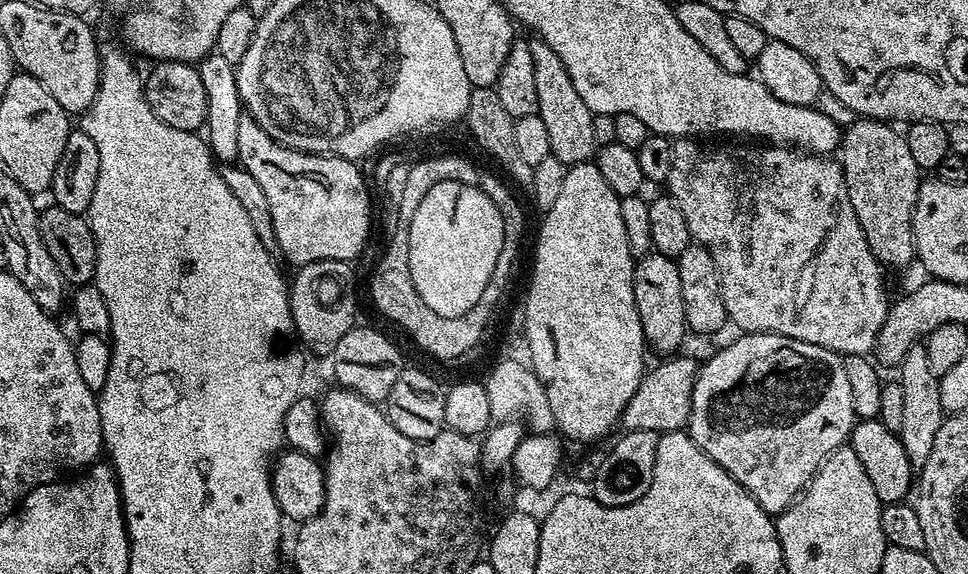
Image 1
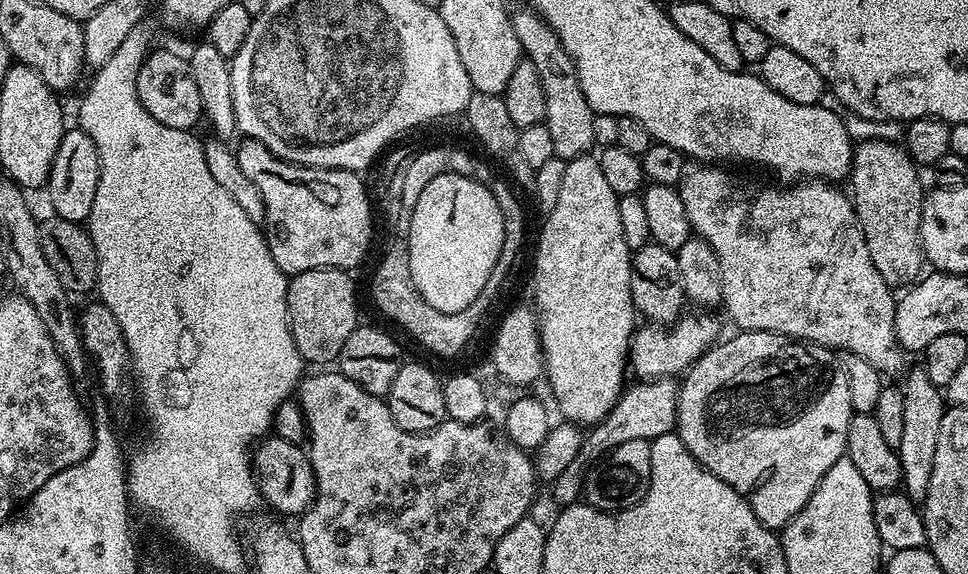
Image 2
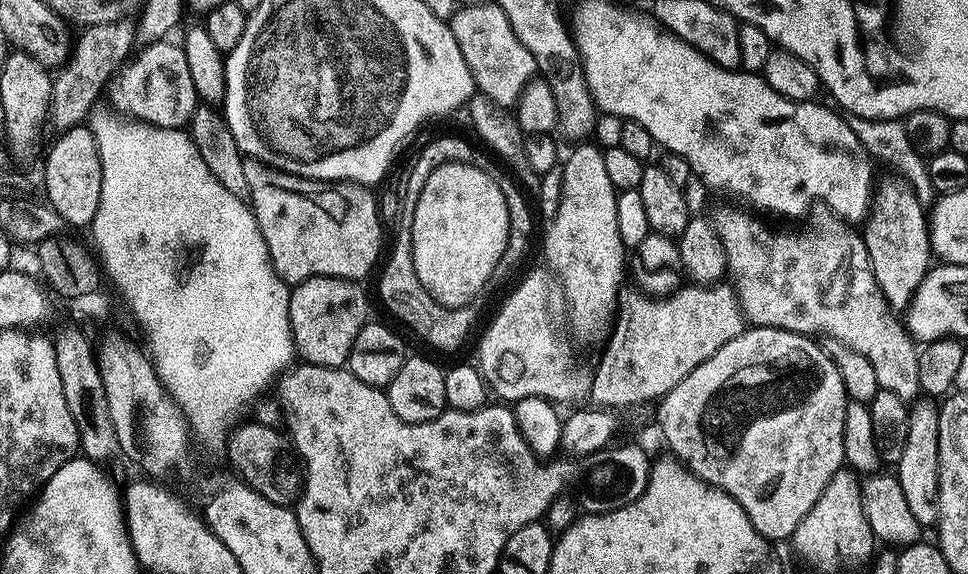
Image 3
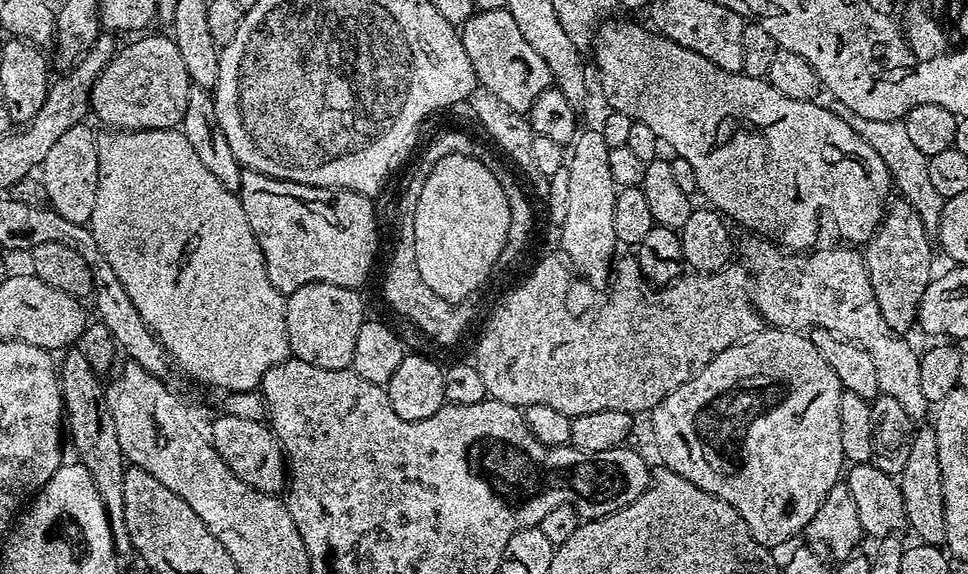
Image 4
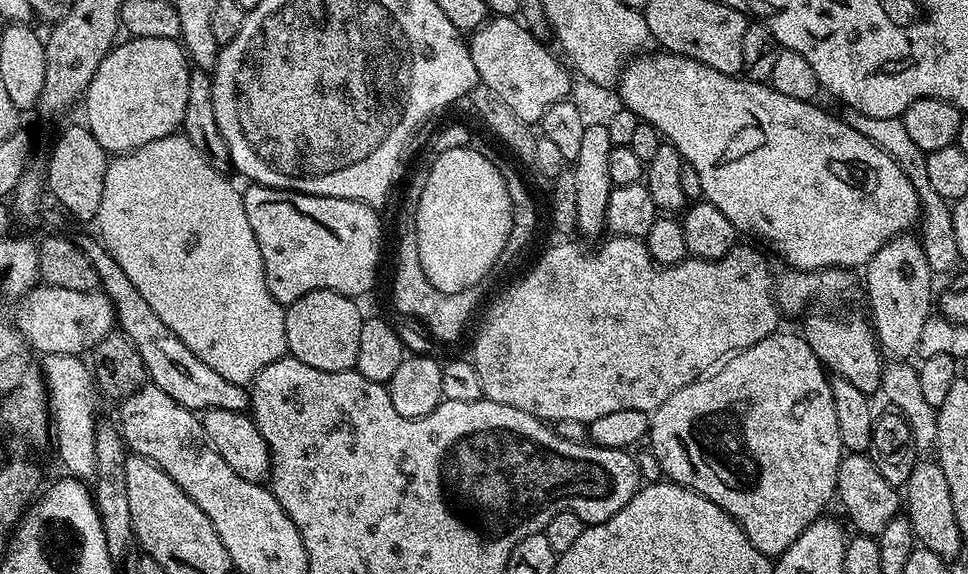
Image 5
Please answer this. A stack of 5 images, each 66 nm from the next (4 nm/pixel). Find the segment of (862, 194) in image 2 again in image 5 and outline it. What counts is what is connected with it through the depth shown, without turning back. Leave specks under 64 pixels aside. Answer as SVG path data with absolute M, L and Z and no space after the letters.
M901 234L888 240L870 259L864 272L864 284L868 287L868 308L872 311L870 323L877 341L892 358L908 358L920 346L922 326L934 312L934 273L927 264L921 241L912 234Z

